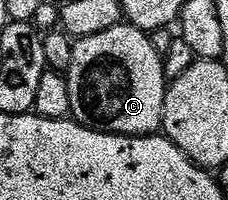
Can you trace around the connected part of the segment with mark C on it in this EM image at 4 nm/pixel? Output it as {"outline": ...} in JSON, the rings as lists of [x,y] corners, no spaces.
{"outline":[[[123,21],[117,27],[104,29],[104,33],[96,33],[96,37],[77,40],[73,46],[71,65],[65,72],[65,77],[68,81],[68,97],[72,97],[70,114],[75,123],[113,135],[153,135],[162,131],[168,80],[162,64],[164,57],[152,47],[147,32]]]}

